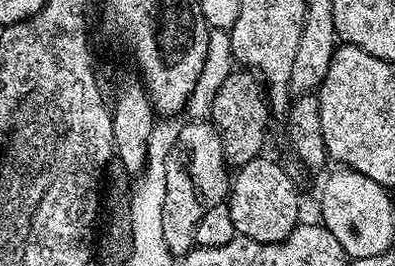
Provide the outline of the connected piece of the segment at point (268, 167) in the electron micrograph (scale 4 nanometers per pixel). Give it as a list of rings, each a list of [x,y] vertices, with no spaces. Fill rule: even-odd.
[[[276,162],[259,163],[260,170],[252,170],[256,168],[244,168],[239,171],[240,174],[235,175],[234,181],[230,186],[230,194],[232,190],[232,198],[227,199],[230,208],[230,216],[234,220],[234,228],[237,235],[250,240],[258,240],[259,242],[281,242],[290,236],[290,232],[298,225],[296,218],[296,186],[292,183],[292,178],[279,166]]]

